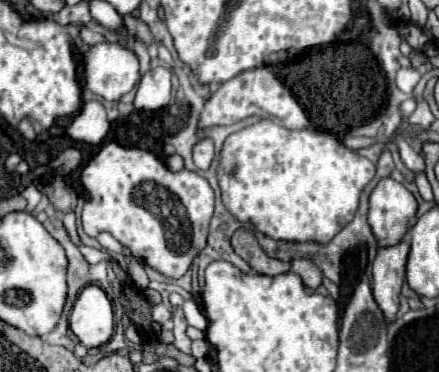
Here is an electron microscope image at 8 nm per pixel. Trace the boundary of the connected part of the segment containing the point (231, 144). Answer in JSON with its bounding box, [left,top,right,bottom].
[218,118,376,244]

